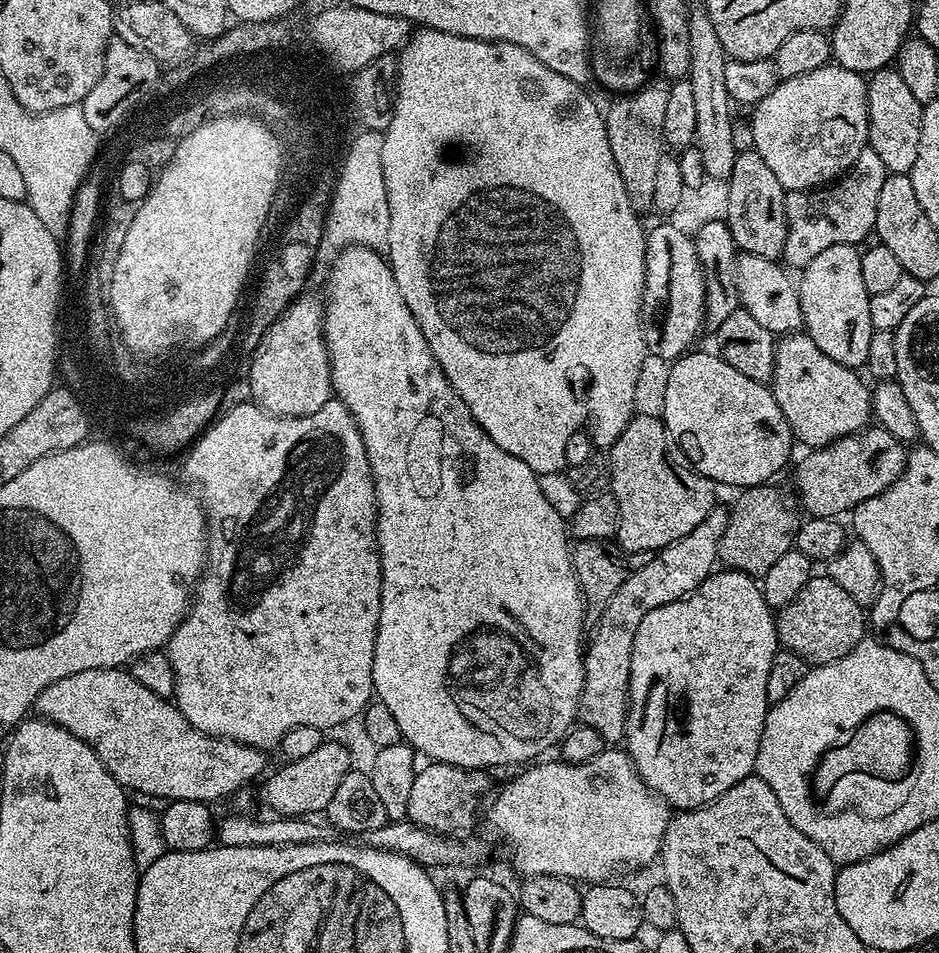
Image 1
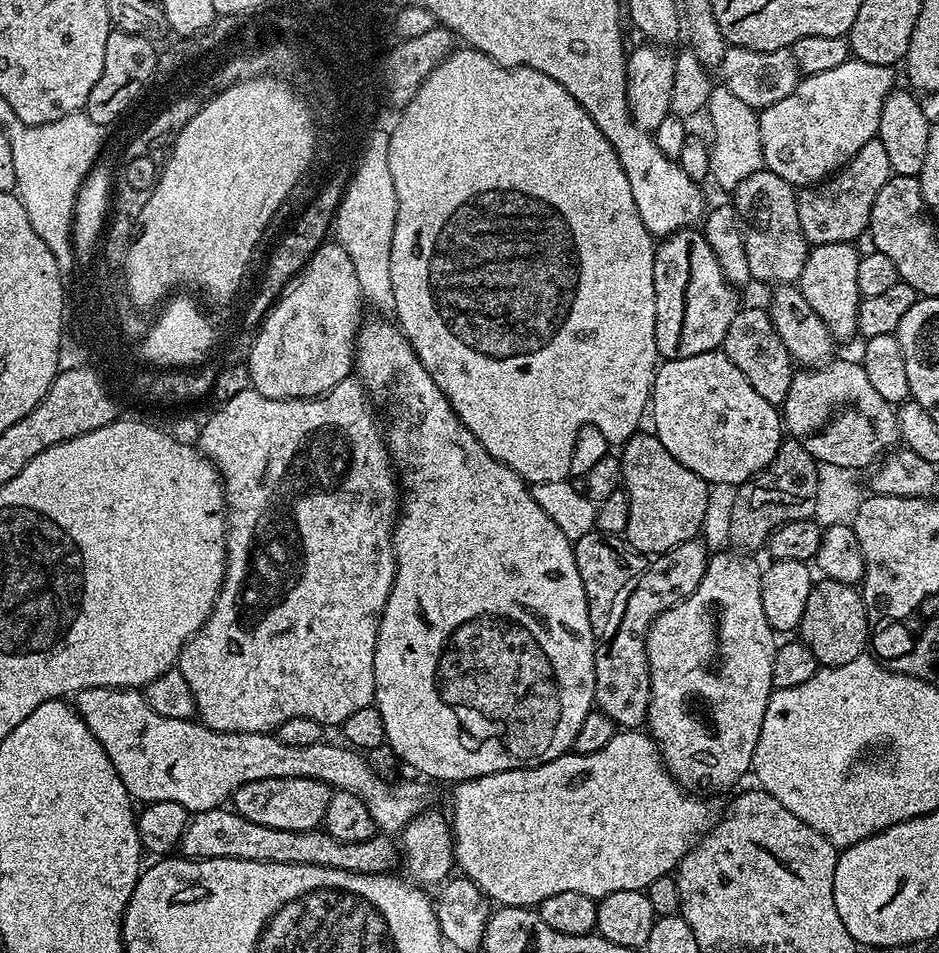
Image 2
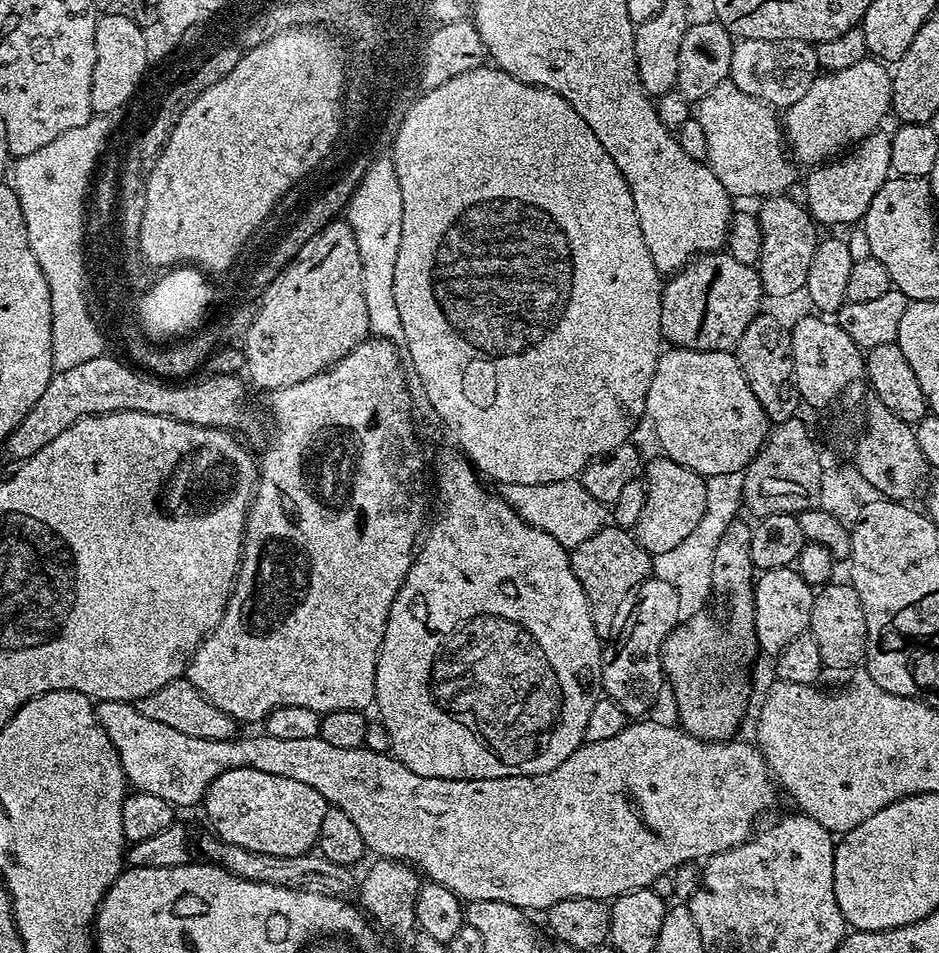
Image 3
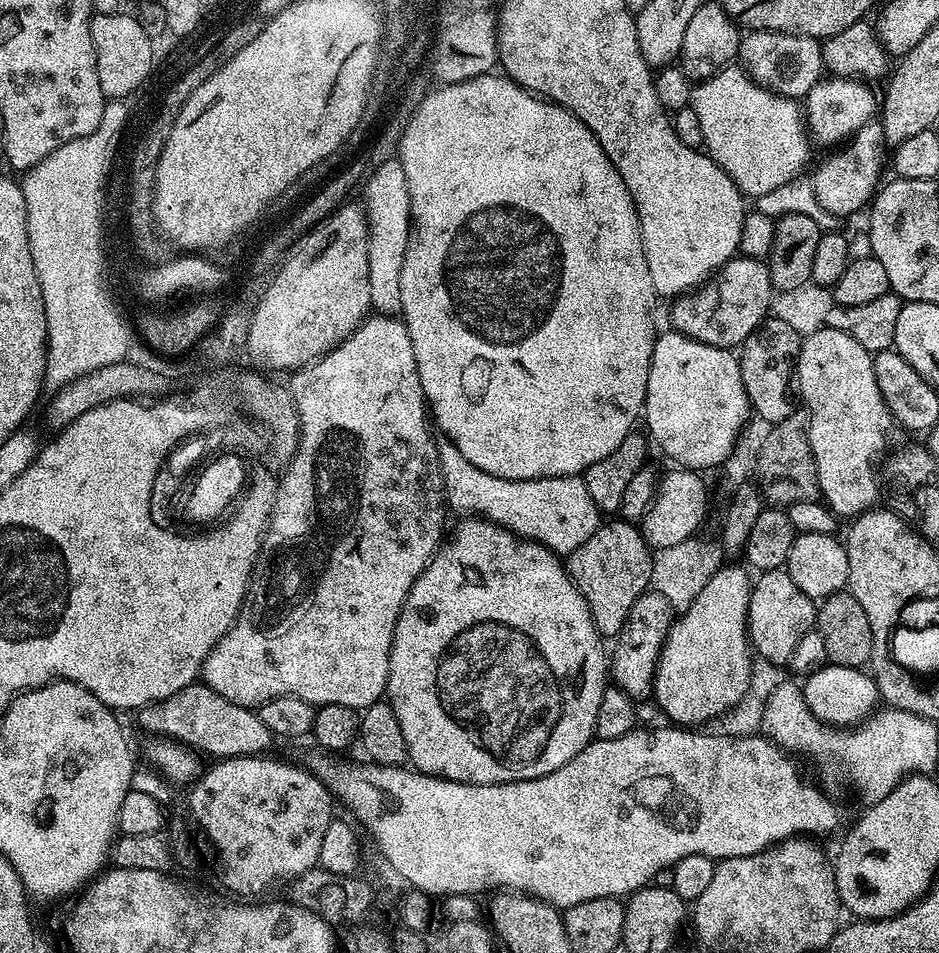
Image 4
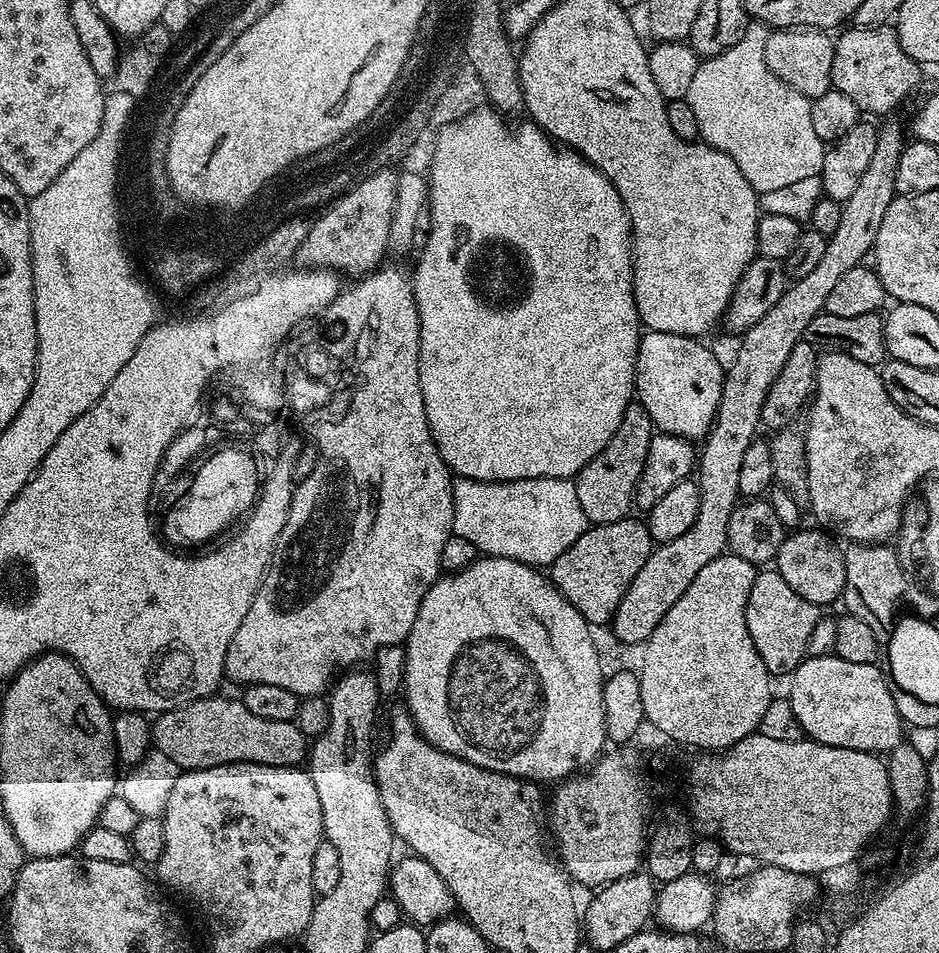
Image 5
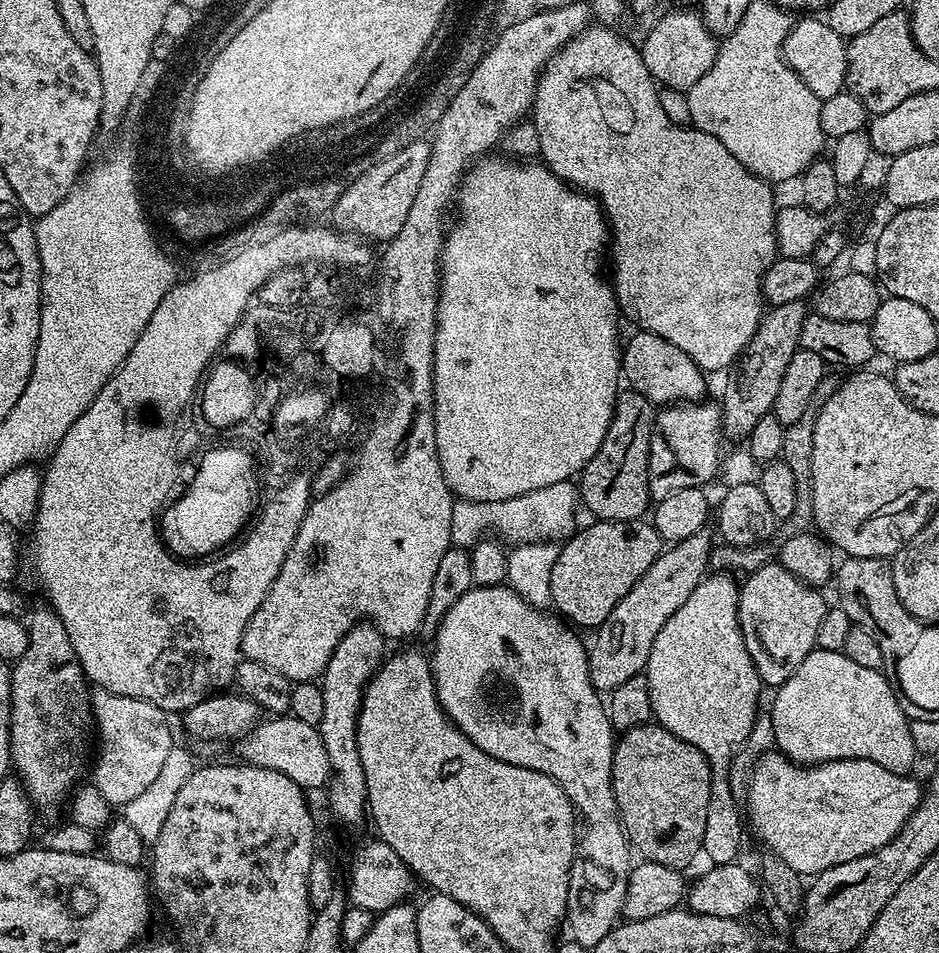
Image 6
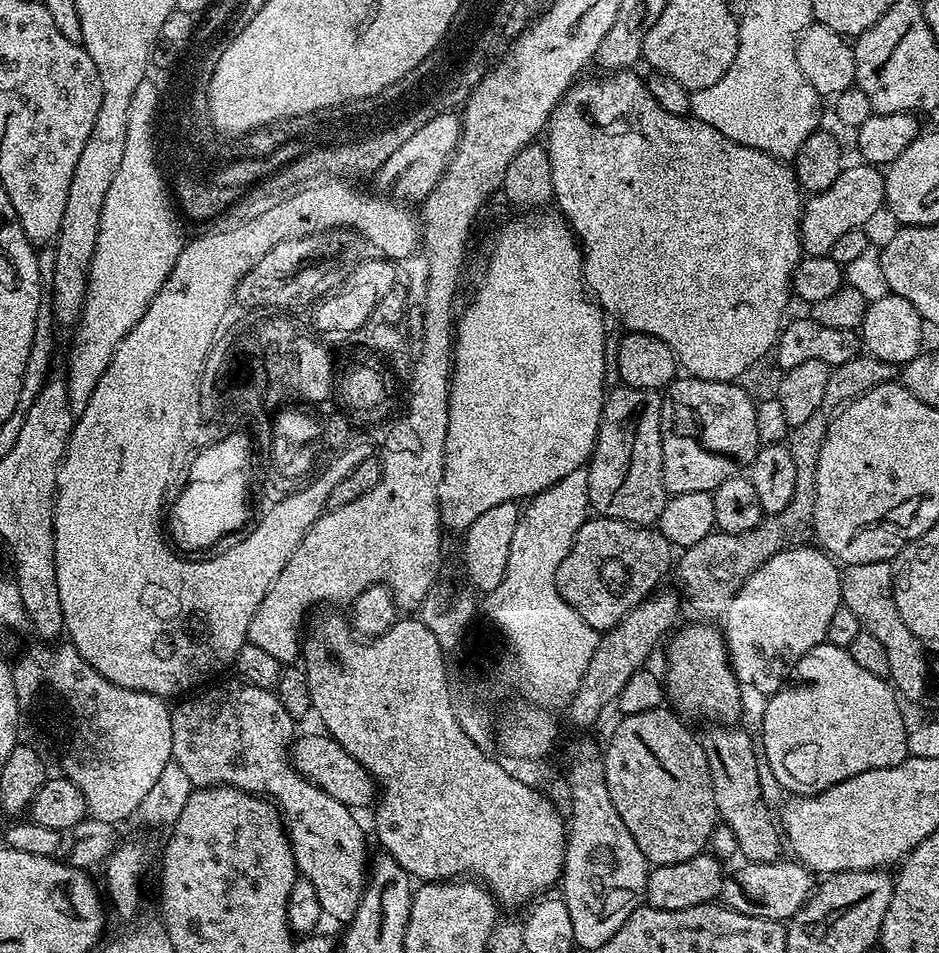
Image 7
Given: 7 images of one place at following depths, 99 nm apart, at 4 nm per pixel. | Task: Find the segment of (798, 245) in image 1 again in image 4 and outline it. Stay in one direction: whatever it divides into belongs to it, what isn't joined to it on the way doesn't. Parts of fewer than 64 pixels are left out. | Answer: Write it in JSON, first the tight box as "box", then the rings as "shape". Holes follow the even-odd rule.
{"box":[810,118,886,218],"shape":[[[876,118],[866,122],[866,126],[862,126],[854,135],[848,137],[843,146],[829,151],[832,153],[817,166],[816,173],[812,172],[810,176],[819,205],[830,214],[841,218],[854,215],[864,203],[865,207],[877,191],[880,166],[886,162],[884,151],[884,131]]]}

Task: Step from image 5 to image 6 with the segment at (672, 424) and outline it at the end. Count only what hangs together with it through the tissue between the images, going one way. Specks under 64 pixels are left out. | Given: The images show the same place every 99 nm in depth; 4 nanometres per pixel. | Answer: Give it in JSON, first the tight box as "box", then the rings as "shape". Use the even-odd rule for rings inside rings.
{"box":[620,330,705,406],"shape":[[[643,330],[633,331],[633,336],[623,341],[620,367],[623,379],[640,396],[645,396],[655,406],[676,406],[681,402],[696,402],[704,392],[705,373],[678,346],[666,342],[658,334]]]}

